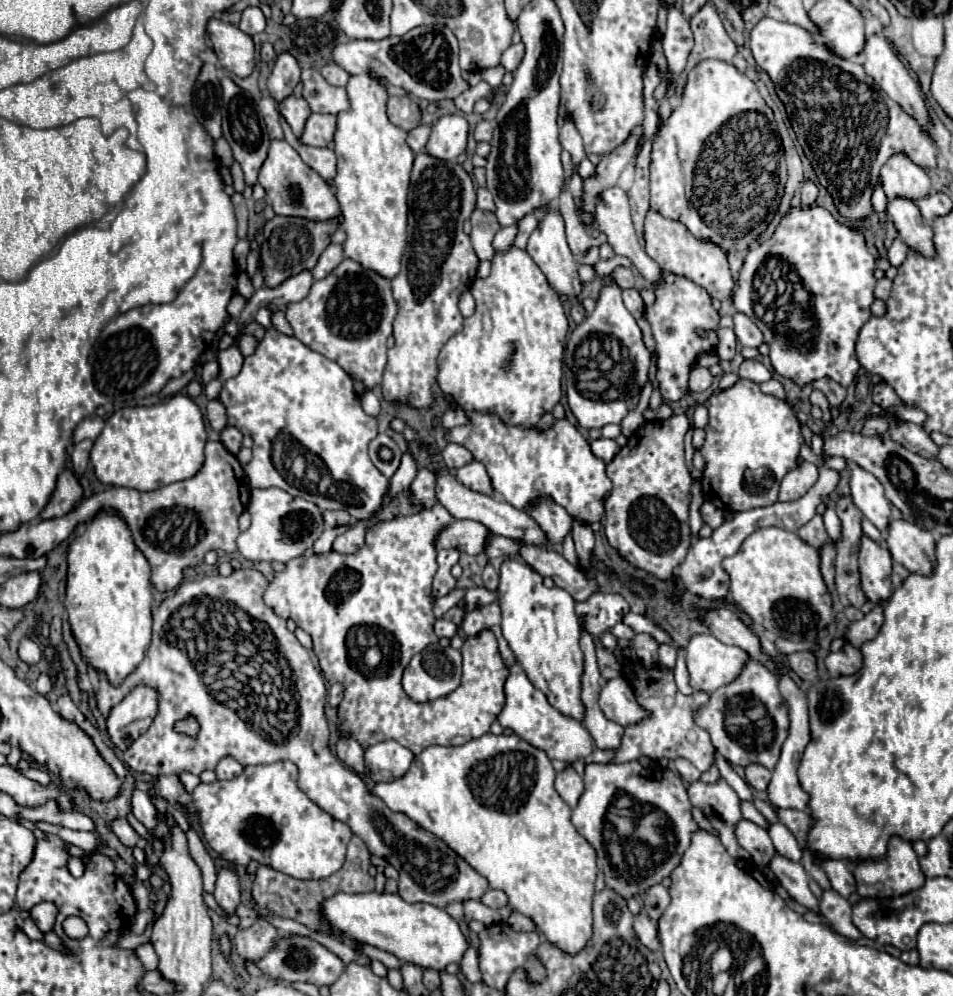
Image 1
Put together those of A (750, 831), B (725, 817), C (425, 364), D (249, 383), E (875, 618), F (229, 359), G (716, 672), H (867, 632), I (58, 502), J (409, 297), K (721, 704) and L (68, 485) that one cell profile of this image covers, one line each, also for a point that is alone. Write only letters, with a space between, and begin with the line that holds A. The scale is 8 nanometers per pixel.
A
B
C J
D
E H
F
G
I L
K

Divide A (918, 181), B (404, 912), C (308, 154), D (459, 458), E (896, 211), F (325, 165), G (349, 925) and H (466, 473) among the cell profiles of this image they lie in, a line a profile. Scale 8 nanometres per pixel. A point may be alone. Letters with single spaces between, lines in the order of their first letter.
A
B G
C F
D
E
H

